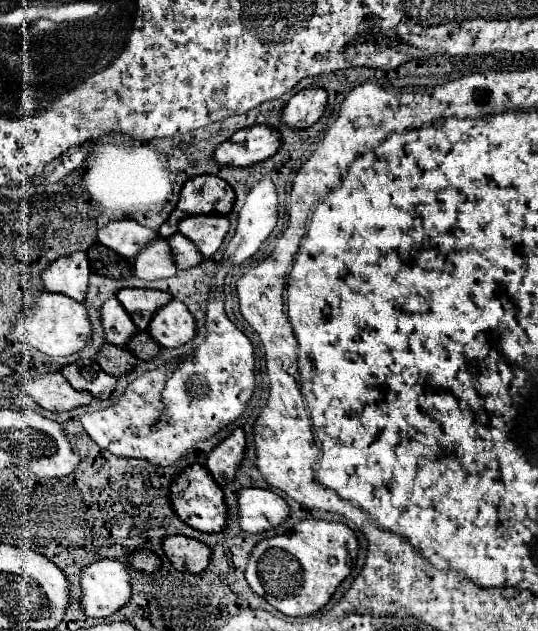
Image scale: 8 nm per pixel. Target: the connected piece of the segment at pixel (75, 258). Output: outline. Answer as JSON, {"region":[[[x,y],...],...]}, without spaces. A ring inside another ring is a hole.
{"region":[[[74,253],[52,261],[42,271],[42,285],[46,291],[68,295],[76,301],[84,301],[88,289],[88,257],[86,253]]]}

